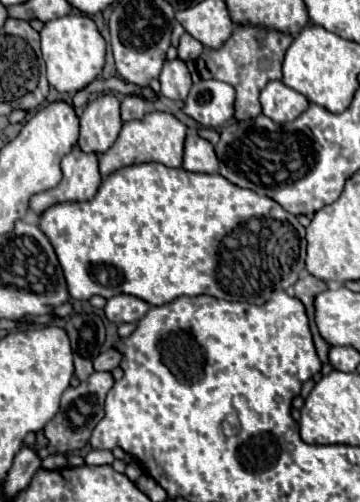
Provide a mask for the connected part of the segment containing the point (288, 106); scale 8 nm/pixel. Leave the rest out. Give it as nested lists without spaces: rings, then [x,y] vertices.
[[[275,80],[261,90],[261,106],[267,118],[271,118],[277,124],[283,124],[303,114],[309,106],[309,100],[297,90]]]

